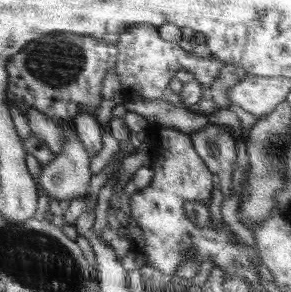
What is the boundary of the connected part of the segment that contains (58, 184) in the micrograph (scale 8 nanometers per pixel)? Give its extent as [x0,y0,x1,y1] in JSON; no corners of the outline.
[39,122,92,200]

